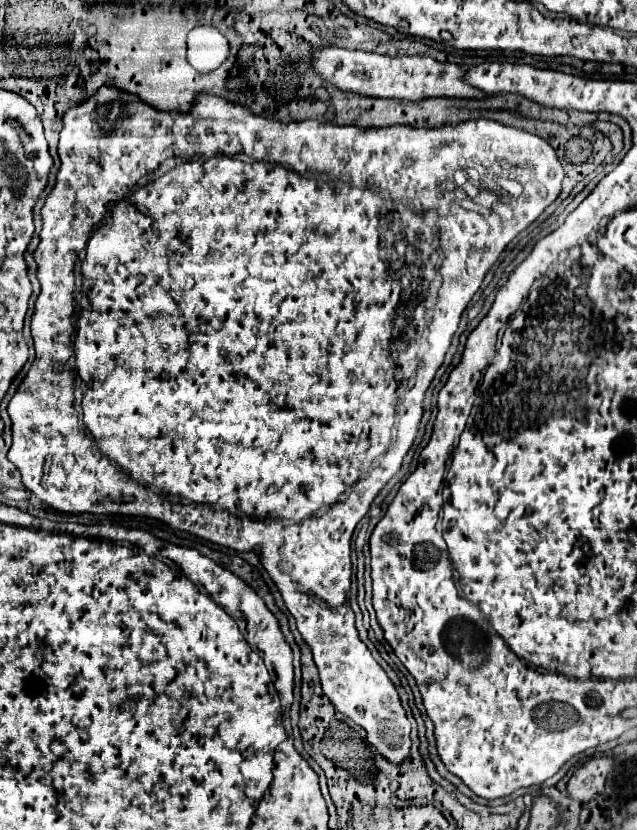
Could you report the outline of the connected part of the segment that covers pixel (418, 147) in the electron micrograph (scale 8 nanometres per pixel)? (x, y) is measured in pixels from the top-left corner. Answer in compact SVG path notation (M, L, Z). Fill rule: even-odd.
M102 88L102 90L98 90L98 92L96 92L96 94L94 94L94 96L92 96L92 98L90 98L90 100L86 100L86 102L84 102L84 104L78 104L78 106L74 106L74 108L70 108L70 110L68 110L68 112L66 112L66 114L64 114L64 128L62 128L62 132L60 132L60 142L58 142L58 154L60 154L60 160L62 160L62 166L60 166L60 170L58 170L58 180L56 180L56 186L54 186L54 188L52 188L52 192L50 192L50 196L48 196L48 198L46 198L46 204L44 204L44 208L42 208L42 218L44 218L44 228L42 228L42 232L40 232L40 244L38 244L38 250L36 250L36 254L34 254L34 258L36 258L36 262L38 262L38 280L40 280L40 284L42 284L42 292L40 292L40 296L38 296L38 300L36 300L36 310L34 310L34 316L32 316L32 338L34 338L34 348L36 348L36 360L34 360L34 362L32 362L32 368L30 368L30 370L28 370L28 374L26 374L26 378L24 378L24 382L22 382L22 384L20 384L20 388L18 388L18 390L16 390L16 394L14 394L14 398L12 398L12 400L10 400L10 402L8 402L8 414L10 414L10 418L12 418L12 436L14 436L14 442L12 442L12 446L10 446L10 452L8 452L8 458L10 458L10 462L12 462L12 464L14 464L14 466L16 466L16 468L18 468L18 470L20 470L20 474L22 474L22 484L24 484L24 486L26 486L26 490L30 490L30 492L32 492L32 494L34 494L34 496L36 496L36 498L38 498L38 500L42 500L42 502L43 502L43 503L44 503L44 504L45 504L45 505L47 505L47 506L48 506L48 507L50 507L50 508L54 508L54 510L55 510L55 511L57 511L57 512L59 512L59 513L67 513L67 514L70 514L70 513L72 513L72 514L78 514L78 513L84 513L84 512L88 512L88 513L90 513L90 514L97 514L97 515L110 515L110 516L112 516L112 515L125 515L125 516L127 516L127 515L128 515L128 516L141 516L141 517L148 517L148 518L156 518L156 520L168 520L168 526L170 526L170 528L171 528L171 529L172 529L172 530L174 530L174 531L179 531L179 530L180 530L180 531L182 531L182 530L186 530L186 532L192 532L192 534L196 534L196 536L200 536L200 538L204 538L204 540L208 540L208 542L214 542L214 544L222 544L222 546L228 546L228 548L234 548L234 550L238 550L238 552L248 552L248 550L252 550L252 548L254 548L254 546L258 546L258 548L260 548L260 562L262 562L262 566L264 566L264 568L266 568L266 570L268 570L268 574L270 574L270 576L272 576L272 580L274 580L274 582L276 582L276 586L278 586L278 590L280 590L280 594L282 594L282 598L284 598L284 602L286 602L286 606L288 606L288 610L290 610L290 614L292 614L292 616L294 616L294 618L296 618L296 626L298 626L298 632L300 632L300 634L302 634L302 638L304 638L304 640L306 640L306 644L308 644L308 646L310 646L310 648L312 648L312 654L314 654L314 662L316 662L316 666L318 666L318 672L320 672L320 680L322 680L322 688L324 688L324 694L326 694L326 696L328 696L328 698L330 698L330 702L332 702L332 704L334 704L334 706L336 706L336 710L338 710L338 712L342 712L342 714L344 714L344 716L348 716L348 718L350 718L350 720L354 720L354 722L356 722L356 724L360 724L360 726L362 726L362 728L364 728L364 730L366 730L366 732L368 732L368 742L370 742L370 744L372 744L372 746L374 746L374 748L376 748L376 750L378 750L378 754L382 754L382 756L384 756L384 758L386 758L386 760L388 760L388 762L392 762L392 764L402 764L402 762L404 762L404 760L408 760L408 758L410 758L410 746L412 746L412 740L410 740L410 722L408 722L408 718L406 718L406 710L404 710L404 708L402 708L402 704L400 704L400 696L398 696L398 692L396 692L396 688L394 688L394 684L392 684L392 680L390 680L390 678L388 678L388 676L386 676L386 672L384 672L384 670L382 670L382 668L380 668L380 664L378 664L378 662L376 662L376 660L374 660L374 656L372 656L372 654L370 654L370 650L368 650L368 648L366 648L366 644L364 644L364 642L362 642L362 640L360 640L360 638L358 638L358 632L356 632L356 626L354 626L354 612L352 612L352 608L350 608L350 576L352 576L352 570L350 570L350 538L352 538L352 532L354 532L354 528L356 528L356 524L358 524L358 522L360 522L360 520L362 520L362 518L364 518L364 514L366 514L366 512L368 512L368 508L370 508L370 504L372 504L372 500L374 500L374 498L376 498L376 494L378 494L378 492L380 492L380 490L382 490L382 488L384 488L384 484L386 484L386 482L388 482L388 480L390 480L390 478L392 478L392 476L394 476L394 474L396 474L396 472L398 472L398 470L400 470L400 466L402 466L402 458L404 458L404 456L406 456L406 452L408 452L408 450L410 450L410 446L412 446L412 442L414 442L414 436L416 436L416 432L418 432L418 424L420 424L420 418L422 418L422 398L424 398L424 392L426 392L426 390L428 390L428 386L430 386L430 382L432 382L432 378L434 378L434 374L436 374L436 370L438 370L438 368L440 368L440 364L442 364L442 360L444 360L444 354L446 354L446 352L448 352L448 348L450 348L450 340L452 340L452 336L454 336L454 332L456 332L456 328L458 328L458 322L460 322L460 316L462 316L462 312L464 312L464 310L466 310L466 306L468 306L468 302L470 302L470 300L472 300L472 296L474 296L474 294L476 294L476 292L478 292L478 288L480 288L480 284L482 284L482 280L484 280L484 276L486 276L486 272L488 272L488 270L490 270L490 268L492 268L492 264L494 264L494 262L496 262L496 260L498 260L498 256L500 256L500 252L502 252L502 250L504 250L504 248L506 248L506 246L508 246L508 242L510 242L510 240L512 240L512 238L516 238L516 234L520 234L520 232L522 232L522 230L526 230L526 228L528 228L528 226L530 226L530 224L532 224L532 222L534 222L534 220L536 220L536 218L538 218L538 216L540 216L540 214L542 214L542 212L544 212L544 208L548 208L548 206L550 206L550 204L552 204L552 202L554 202L554 200L556 200L556 198L558 198L558 194L560 194L560 186L562 186L562 178L564 178L564 170L562 170L562 166L560 166L560 162L558 162L558 156L556 156L556 152L554 152L554 148L552 148L552 146L550 146L550 144L548 144L548 142L546 142L546 140L542 140L542 138L538 138L538 136L534 136L534 134L530 134L530 132L524 132L524 130L518 130L518 128L510 128L510 126L502 126L502 124L498 124L498 122L494 122L494 120L470 120L470 122L464 122L464 124L460 124L460 126L456 126L456 128L454 128L454 126L442 126L442 130L440 130L440 128L412 128L412 126L390 126L390 128L376 128L376 130L362 130L362 128L356 128L356 126L334 126L334 124L322 124L322 122L318 122L318 120L306 120L306 122L288 122L288 124L284 124L284 122L278 122L278 120L270 120L270 118L264 118L264 116L254 116L254 114L250 114L250 110L248 110L248 108L242 108L242 106L236 106L236 104L230 104L230 102L228 102L228 100L222 100L222 98L218 98L218 96L210 96L210 94L202 94L202 96L198 96L198 98L196 98L196 104L194 104L194 106L192 106L192 112L188 112L188 114L178 114L178 112L160 112L160 110L156 110L156 108L152 108L152 106L148 106L148 104L144 104L144 102L142 102L142 100L138 100L138 98L136 98L136 96L134 96L134 94L128 94L128 92L118 92L118 90L116 90L116 88ZM238 154L246 154L246 156L252 156L252 158L254 158L254 160L258 160L258 162L240 162L240 160L238 160L238 158L230 158L230 156L238 156ZM172 156L180 156L180 158L194 158L194 156L202 156L202 158L210 158L210 156L216 156L216 158L210 158L210 160L192 160L192 162L186 162L186 164L180 164L180 166L176 166L176 168L174 168L174 170L170 170L170 172L168 172L168 174L164 174L164 176L160 176L160 178L156 178L156 180L154 180L154 182L150 182L150 184L148 184L148 186L144 186L144 188L138 188L138 190L136 190L136 192L134 192L134 194L132 194L132 196L130 196L130 198L124 198L124 200L122 200L122 196L128 196L128 194L130 194L130 190L132 190L132 188L134 188L134 186L138 186L138 180L142 180L142 178L146 178L146 176L148 176L148 174L152 174L152 172L154 172L154 170L158 170L158 168L160 168L160 164L162 164L162 162L164 162L164 160L166 160L166 158L172 158ZM296 172L298 172L298 174L301 174L301 175L302 175L302 176L304 176L304 177L310 177L310 176L313 176L313 177L316 177L316 178L320 178L320 179L321 179L321 180L323 180L323 181L330 181L330 180L332 180L332 181L337 181L337 180L342 180L342 182L346 182L346 184L350 184L350 186L358 186L358 188L350 188L350 186L346 186L346 184L342 184L342 182L332 182L332 184L330 184L330 182L318 182L318 180L312 180L312 178L308 178L308 180L306 180L306 178L302 178L302 176L298 176L298 174L296 174ZM458 173L466 173L466 174L467 174L467 178L468 178L468 179L478 179L478 186L480 186L480 188L484 188L484 182L480 182L480 180L486 180L486 189L480 189L480 193L479 193L479 195L478 195L478 196L477 196L477 197L476 197L476 198L474 198L474 199L471 199L471 198L469 198L469 197L468 197L468 196L467 196L467 195L466 195L466 194L465 194L465 193L464 193L464 192L463 192L463 191L460 191L460 190L456 190L456 188L455 188L455 187L454 187L454 186L456 186L456 184L454 184L454 182L458 182ZM376 192L388 192L388 196L390 196L390 198L392 198L392 200L396 200L396 202L402 202L402 200L410 200L410 202L408 202L408 204L410 204L410 206L412 206L412 210L414 210L414 212L418 212L418 214L420 214L420 212L426 212L426 210L438 210L438 212L440 212L440 216L438 216L438 222L436 222L436 224L438 224L438 232L440 232L440 248L442 248L442 252L444 252L444 260L442 260L442 264L440 264L440 270L438 270L438 274L440 274L440 278L442 278L442 284L440 284L440 288L438 288L438 300L436 300L436 306L434 306L434 308L424 308L424 304L422 304L422 296L426 296L426 292L428 292L428 286L430 286L430 282L432 282L432 272L434 272L434 270L436 270L436 236L438 236L438 234L434 234L434 230L432 230L432 228L428 228L428 226L424 226L424 224L422 224L422 218L420 218L420 216L416 216L416 214L414 214L414 212L410 212L410 210L408 210L408 208L406 208L406 206L404 206L404 204L396 204L396 202L390 202L390 200L384 200L384 198L382 198L382 194L376 194ZM84 248L86 248L86 260L84 260L84 262L82 262L82 278L84 278L84 280L82 280L82 304L80 304L80 318L78 318L78 334L74 334L74 332L76 332L76 320L72 320L72 318L74 318L74 316L76 316L76 310L78 310L78 304L76 304L76 300L74 300L74 292L76 292L76 278L74 278L74 270L76 270L76 264L78 264L78 256L80 256L80 252L84 252ZM72 342L74 342L74 348L76 348L76 368L74 368L74 371L75 371L75 372L76 372L76 370L78 370L78 376L80 376L80 379L79 379L79 378L74 378L74 372L72 372L72 368L70 368L70 366L66 366L66 364L68 364L68 360L70 360L70 356L72 356ZM402 371L403 371L403 380L402 380L402 381L401 381L401 382L398 382L398 374L402 374ZM81 380L82 380L82 394L83 394L83 397L82 397L82 411L78 411L78 410L76 410L76 408L75 408L75 407L74 407L74 402L75 402L75 400L76 400L76 396L75 396L75 395L74 395L74 391L75 391L75 389L74 389L74 382L76 382L76 386L77 386L77 385L78 385L78 384L79 384L79 385L80 385L80 384L81 384L81 383L80 383L80 382L81 382ZM190 404L194 404L194 420L190 420L190 412L188 412L188 408L190 408ZM322 506L330 506L330 508L328 508L328 510L326 510L326 512L318 512L318 514L314 514L314 512L316 512L316 510L318 510L318 508L322 508ZM266 518L286 518L286 520L294 520L294 522L298 522L298 524L284 524L284 522L282 522L282 520L266 520Z

